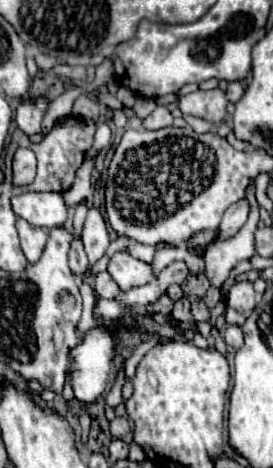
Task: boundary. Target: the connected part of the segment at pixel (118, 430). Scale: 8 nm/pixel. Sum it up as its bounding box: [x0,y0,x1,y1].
[111,417,131,437]

